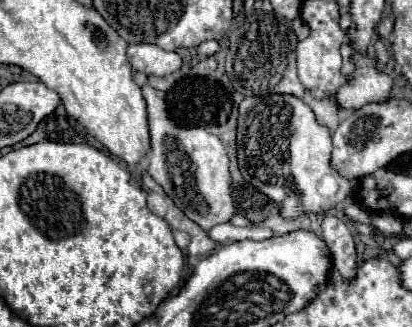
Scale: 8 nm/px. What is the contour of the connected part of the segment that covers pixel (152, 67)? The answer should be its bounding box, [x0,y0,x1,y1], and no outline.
[128,45,182,75]

